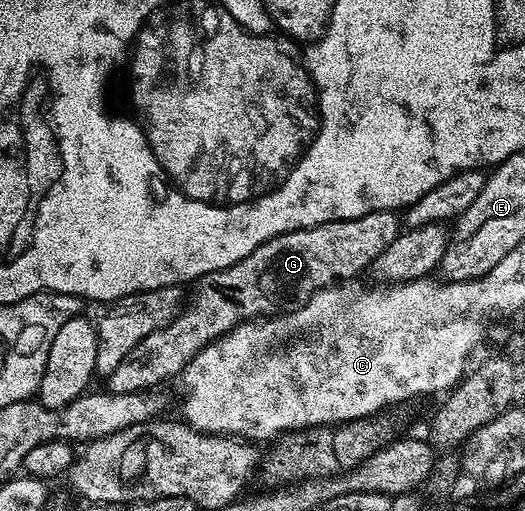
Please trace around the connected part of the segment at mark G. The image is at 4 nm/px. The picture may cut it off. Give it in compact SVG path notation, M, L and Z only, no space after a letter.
M374 212L352 220L298 228L296 232L286 232L259 244L253 254L225 270L199 277L179 315L163 327L155 328L149 338L141 338L141 342L125 354L121 366L106 377L106 387L117 394L154 389L162 380L178 377L202 348L220 340L239 324L301 310L317 292L331 286L327 284L347 280L366 268L368 271L385 246L399 235L401 224L395 218L395 212Z

